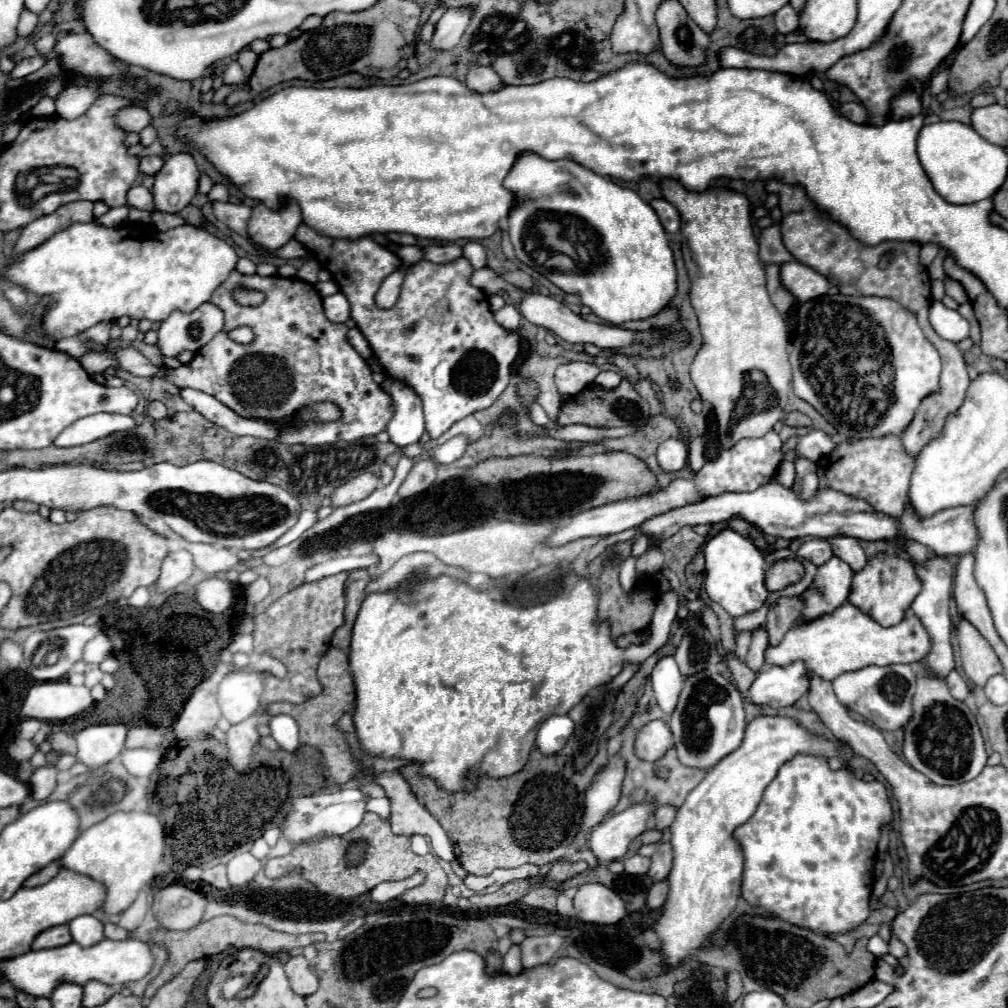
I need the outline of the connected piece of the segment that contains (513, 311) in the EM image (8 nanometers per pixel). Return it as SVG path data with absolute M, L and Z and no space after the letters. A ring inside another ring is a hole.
M503 306L499 312L495 312L495 322L499 322L505 330L517 330L519 320L521 320L521 314L515 306Z

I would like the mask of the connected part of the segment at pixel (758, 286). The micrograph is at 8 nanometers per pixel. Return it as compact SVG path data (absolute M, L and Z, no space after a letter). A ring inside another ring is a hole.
M663 178L659 182L661 194L667 202L671 202L681 214L681 248L683 260L691 276L691 304L699 318L699 328L703 336L703 346L699 348L693 364L691 364L691 380L699 390L701 398L713 404L717 422L719 422L719 442L723 448L731 448L741 438L757 438L765 436L773 430L775 422L785 418L783 406L787 404L791 392L791 364L787 358L787 324L785 318L779 316L779 310L771 304L771 298L765 288L765 268L759 260L759 246L753 236L751 220L749 220L749 202L745 194L731 192L725 188L707 188L705 192L685 190L677 180ZM751 370L759 370L767 376L769 386L775 390L777 406L771 410L763 410L757 414L737 414L737 400L745 388L745 374Z

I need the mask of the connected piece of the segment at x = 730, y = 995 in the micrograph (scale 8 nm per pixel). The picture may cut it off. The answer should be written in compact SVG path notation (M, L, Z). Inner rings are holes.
M731 972L727 976L727 1002L735 1002L743 992L743 980L739 972Z

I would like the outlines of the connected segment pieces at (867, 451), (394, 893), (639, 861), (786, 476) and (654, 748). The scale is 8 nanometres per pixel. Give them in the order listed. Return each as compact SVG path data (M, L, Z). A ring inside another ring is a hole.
M881 436L857 440L853 444L839 444L827 458L819 460L819 488L833 488L845 494L867 500L877 512L891 518L905 514L909 502L909 478L915 466L915 458L903 448L899 436Z
M415 872L413 876L405 878L405 880L395 880L395 882L383 882L383 884L377 884L369 894L375 902L389 902L393 898L399 898L403 896L407 890L419 886L421 882L425 880L423 872Z
M633 854L631 858L623 860L623 870L625 870L625 874L631 874L631 876L643 876L649 872L649 864L651 864L649 858L645 858L641 854Z
M783 460L777 474L775 474L775 480L779 484L783 484L785 488L791 488L793 486L793 480L795 480L795 466L789 462L789 460Z
M651 720L639 728L635 736L635 754L641 760L655 762L659 760L665 750L673 744L673 736L669 726L663 720Z

